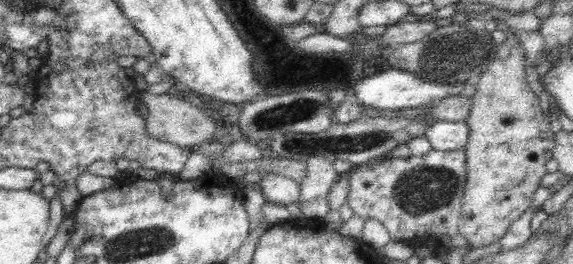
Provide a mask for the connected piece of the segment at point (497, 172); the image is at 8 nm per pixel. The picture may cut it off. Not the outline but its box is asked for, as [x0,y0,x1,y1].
[458,37,556,248]

